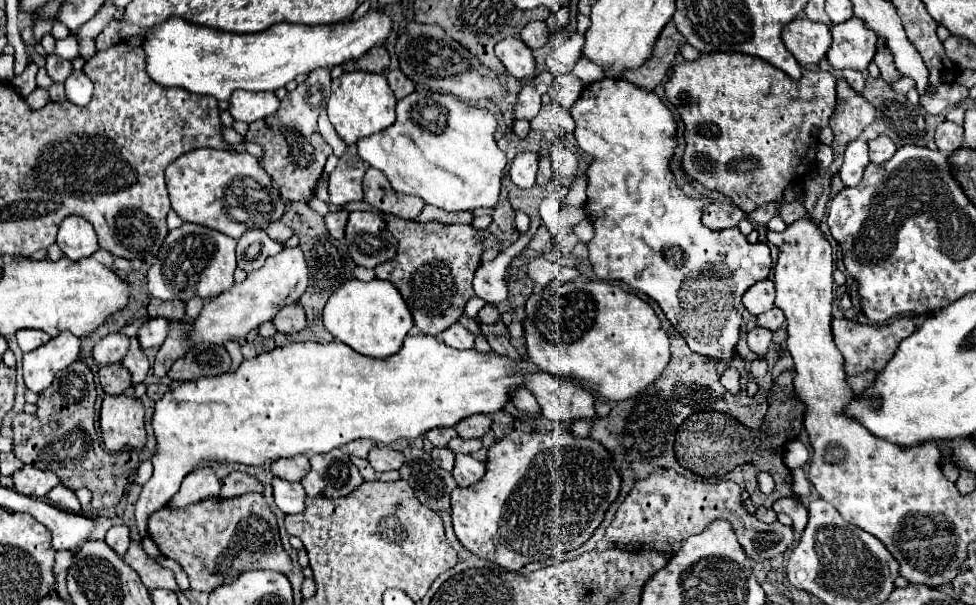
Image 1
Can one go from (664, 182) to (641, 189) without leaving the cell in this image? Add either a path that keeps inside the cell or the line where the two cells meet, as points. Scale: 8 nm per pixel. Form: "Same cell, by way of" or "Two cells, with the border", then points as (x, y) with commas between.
Same cell, by way of (653, 186)

